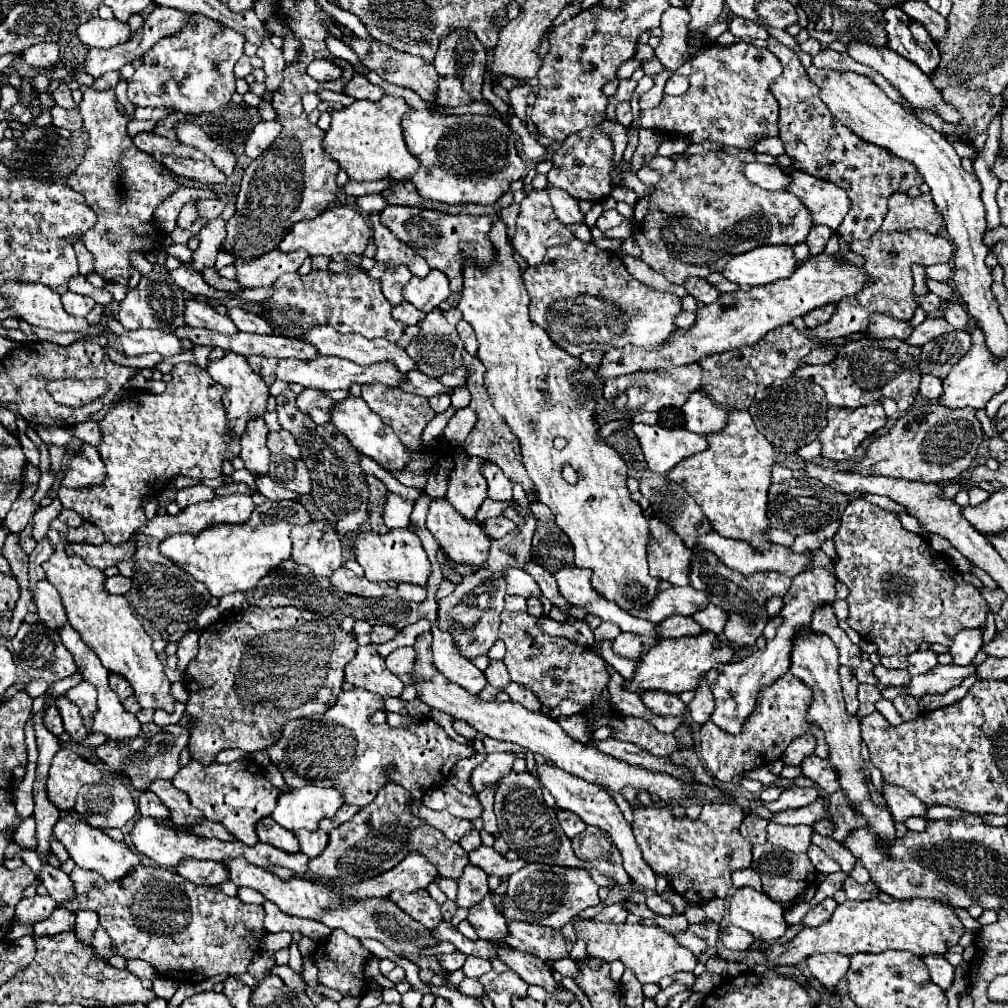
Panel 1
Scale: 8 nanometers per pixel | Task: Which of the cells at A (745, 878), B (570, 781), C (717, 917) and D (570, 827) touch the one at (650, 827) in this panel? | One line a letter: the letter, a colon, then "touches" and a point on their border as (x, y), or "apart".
A: touches (733, 873)
B: touches (640, 851)
C: touches (712, 898)
D: apart

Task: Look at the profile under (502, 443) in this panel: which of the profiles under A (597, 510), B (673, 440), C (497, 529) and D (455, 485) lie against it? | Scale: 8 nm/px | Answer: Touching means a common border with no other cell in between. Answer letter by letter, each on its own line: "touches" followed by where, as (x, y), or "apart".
A: touches (505, 423)
B: apart
C: apart
D: touches (476, 456)

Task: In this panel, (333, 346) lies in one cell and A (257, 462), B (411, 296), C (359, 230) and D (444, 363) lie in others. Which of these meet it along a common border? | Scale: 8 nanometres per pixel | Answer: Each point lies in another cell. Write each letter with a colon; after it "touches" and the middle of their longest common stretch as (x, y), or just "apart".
A: apart
B: apart
C: apart
D: touches (410, 357)

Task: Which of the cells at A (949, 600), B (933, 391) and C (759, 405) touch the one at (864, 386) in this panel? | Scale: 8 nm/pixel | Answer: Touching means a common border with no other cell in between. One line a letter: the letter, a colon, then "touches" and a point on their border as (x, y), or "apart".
A: apart
B: touches (919, 383)
C: touches (816, 384)

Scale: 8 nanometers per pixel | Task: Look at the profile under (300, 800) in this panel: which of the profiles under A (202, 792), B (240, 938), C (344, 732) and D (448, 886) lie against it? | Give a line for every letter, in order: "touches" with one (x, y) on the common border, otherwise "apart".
A: touches (276, 803)
B: apart
C: touches (321, 787)
D: apart

